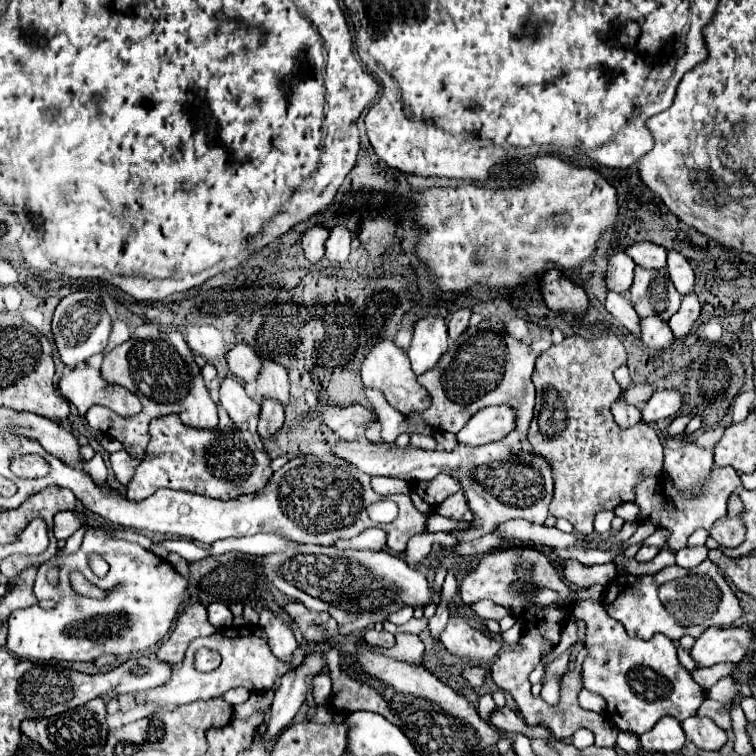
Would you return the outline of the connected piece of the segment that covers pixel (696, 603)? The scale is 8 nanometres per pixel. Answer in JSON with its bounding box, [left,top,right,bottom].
[605,560,743,642]

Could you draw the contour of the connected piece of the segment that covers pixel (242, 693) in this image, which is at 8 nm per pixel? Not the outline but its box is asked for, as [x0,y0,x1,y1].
[223,688,247,706]

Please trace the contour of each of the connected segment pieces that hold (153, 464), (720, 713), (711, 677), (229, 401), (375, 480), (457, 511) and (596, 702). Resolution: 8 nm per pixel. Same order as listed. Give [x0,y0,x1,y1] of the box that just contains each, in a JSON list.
[[127,414,273,502],[697,698,731,732],[690,663,735,691],[221,376,259,426],[371,476,409,496],[437,492,473,520],[579,690,607,714]]

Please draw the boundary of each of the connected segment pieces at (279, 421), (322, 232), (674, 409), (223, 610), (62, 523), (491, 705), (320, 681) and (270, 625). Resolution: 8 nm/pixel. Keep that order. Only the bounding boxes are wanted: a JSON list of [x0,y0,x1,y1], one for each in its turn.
[[257,400,285,440],[303,226,329,264],[641,390,683,424],[207,604,233,628],[53,512,81,540],[478,694,496,722],[313,672,331,706],[259,608,297,658]]

